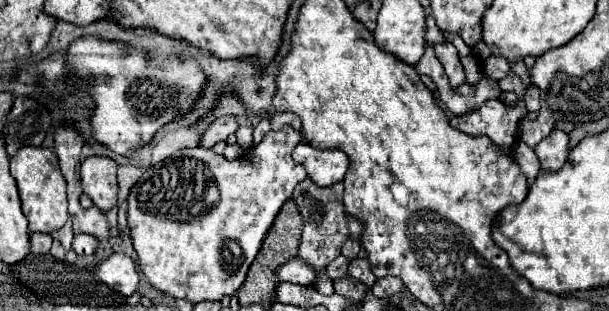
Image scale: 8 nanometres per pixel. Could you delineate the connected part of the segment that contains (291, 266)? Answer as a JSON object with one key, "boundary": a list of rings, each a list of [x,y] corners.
{"boundary":[[[295,256],[293,260],[287,260],[287,262],[283,262],[283,266],[275,268],[275,276],[281,282],[311,286],[315,282],[315,268],[309,268],[309,264],[305,260],[299,260],[299,256]]]}

